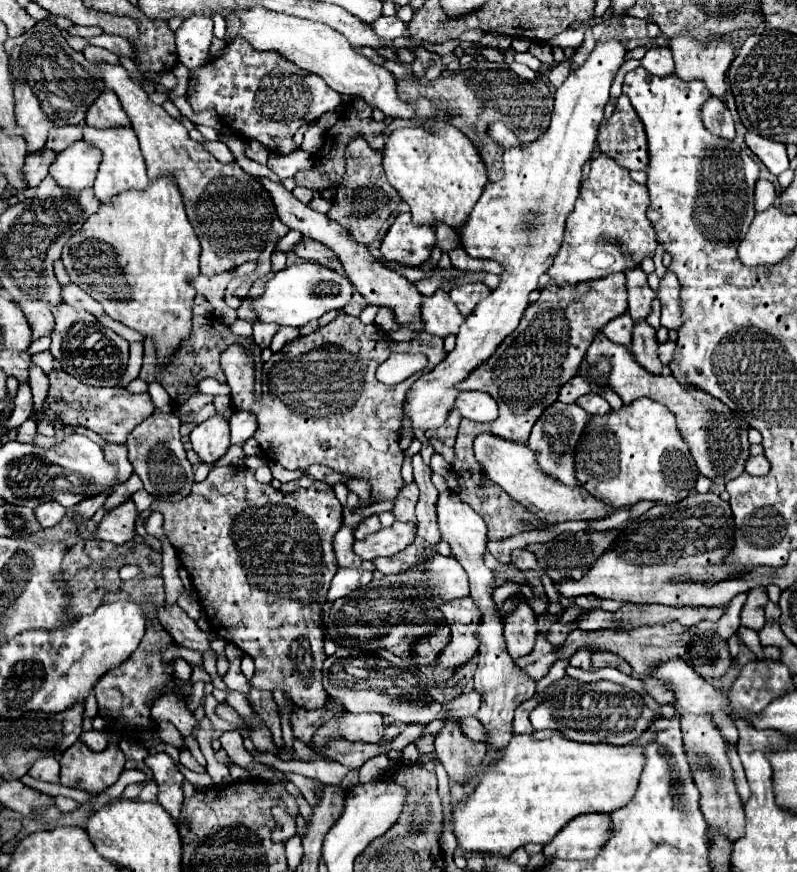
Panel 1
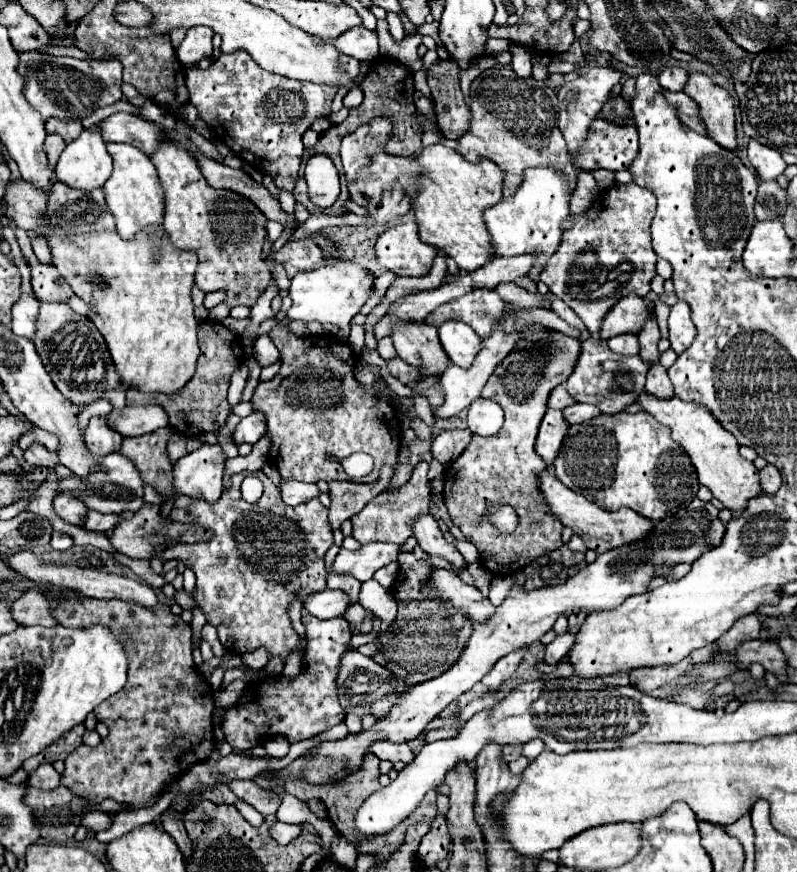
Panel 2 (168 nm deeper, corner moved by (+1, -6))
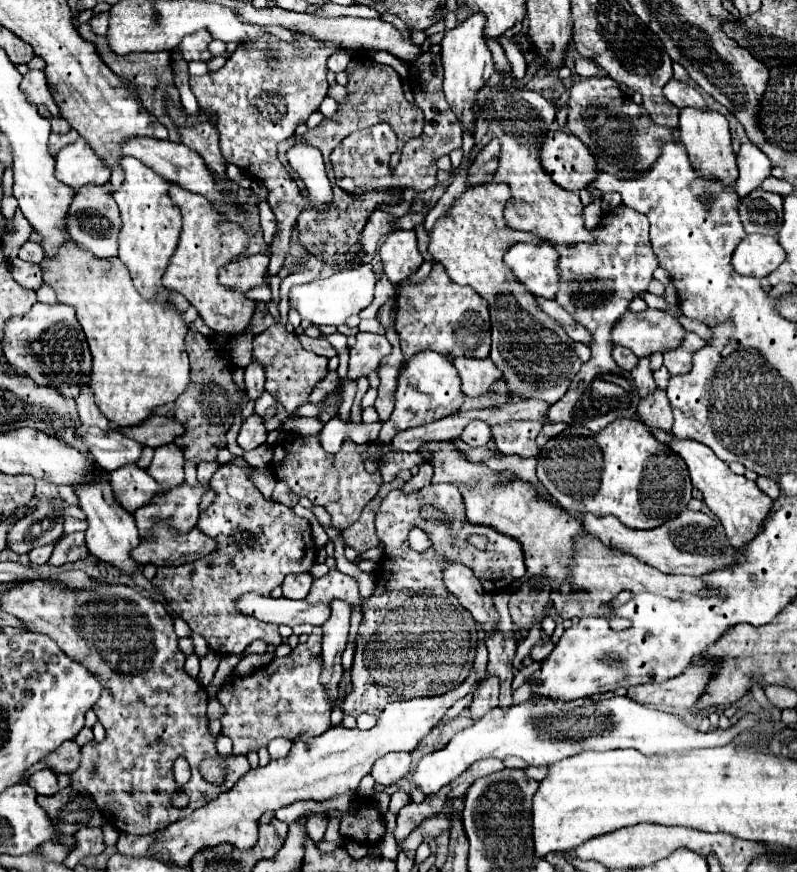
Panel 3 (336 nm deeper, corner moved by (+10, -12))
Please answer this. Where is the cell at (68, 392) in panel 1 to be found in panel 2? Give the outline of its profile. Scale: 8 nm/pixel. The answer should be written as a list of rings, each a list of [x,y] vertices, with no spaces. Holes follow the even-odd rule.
[[[129,405],[127,411],[113,409],[109,415],[109,423],[115,431],[125,435],[143,435],[157,431],[161,427],[169,427],[169,417],[163,407],[159,405],[143,405],[135,407]]]

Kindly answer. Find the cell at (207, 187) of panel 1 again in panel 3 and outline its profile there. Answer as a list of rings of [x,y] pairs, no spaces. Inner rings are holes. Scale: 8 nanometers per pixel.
[[[168,183],[168,195],[182,213],[182,231],[176,251],[170,257],[168,269],[162,277],[162,285],[166,289],[182,293],[198,309],[200,317],[212,331],[220,331],[226,335],[244,331],[244,327],[252,319],[256,303],[242,291],[222,287],[218,281],[218,271],[246,253],[250,235],[242,225],[226,219],[220,211],[216,211],[216,207],[202,195],[190,193],[176,183]]]

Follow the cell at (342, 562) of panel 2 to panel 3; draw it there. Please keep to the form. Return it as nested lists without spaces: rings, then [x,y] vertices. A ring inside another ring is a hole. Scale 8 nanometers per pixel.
[[[330,569],[324,577],[314,579],[312,589],[306,597],[308,603],[330,603],[332,599],[344,599],[350,605],[358,603],[358,581],[338,569]]]

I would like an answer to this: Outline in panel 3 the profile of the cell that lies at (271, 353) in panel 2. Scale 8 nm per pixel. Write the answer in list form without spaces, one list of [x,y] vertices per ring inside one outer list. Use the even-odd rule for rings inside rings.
[[[252,359],[250,365],[244,369],[244,383],[246,383],[246,391],[250,399],[260,397],[260,393],[264,391],[264,379],[266,375],[264,375],[262,365],[256,359]]]

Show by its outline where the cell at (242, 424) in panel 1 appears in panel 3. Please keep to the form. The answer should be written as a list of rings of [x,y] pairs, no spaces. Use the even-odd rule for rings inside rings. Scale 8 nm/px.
[[[250,415],[248,419],[244,419],[240,435],[238,435],[238,445],[244,451],[256,449],[258,445],[262,445],[266,441],[266,429],[264,429],[264,419],[260,415]]]

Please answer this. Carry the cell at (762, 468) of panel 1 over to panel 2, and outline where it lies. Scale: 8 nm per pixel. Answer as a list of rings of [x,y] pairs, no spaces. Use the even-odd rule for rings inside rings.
[[[765,465],[759,471],[759,477],[761,477],[761,487],[763,487],[765,493],[779,491],[779,487],[781,487],[781,473],[773,465]]]

